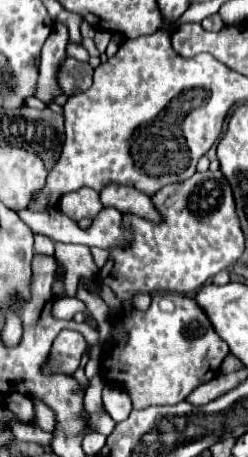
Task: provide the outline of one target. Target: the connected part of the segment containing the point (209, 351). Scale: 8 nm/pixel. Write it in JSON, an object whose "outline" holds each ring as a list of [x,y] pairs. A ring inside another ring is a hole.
{"outline":[[[170,291],[154,293],[148,311],[132,309],[130,313],[112,315],[110,345],[102,355],[100,373],[108,383],[118,385],[130,395],[134,409],[184,401],[196,387],[220,373],[220,365],[230,353],[196,301],[190,295]],[[120,331],[128,333],[128,339],[118,339]]]}

